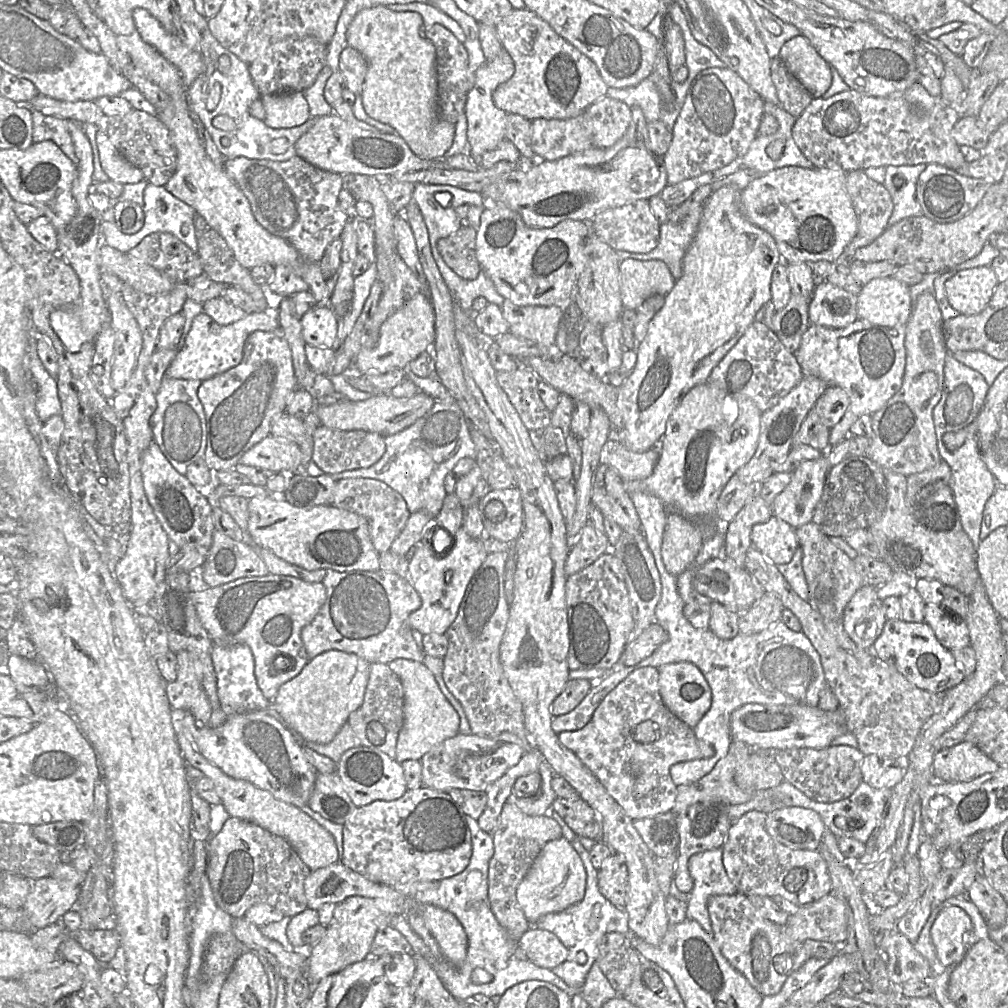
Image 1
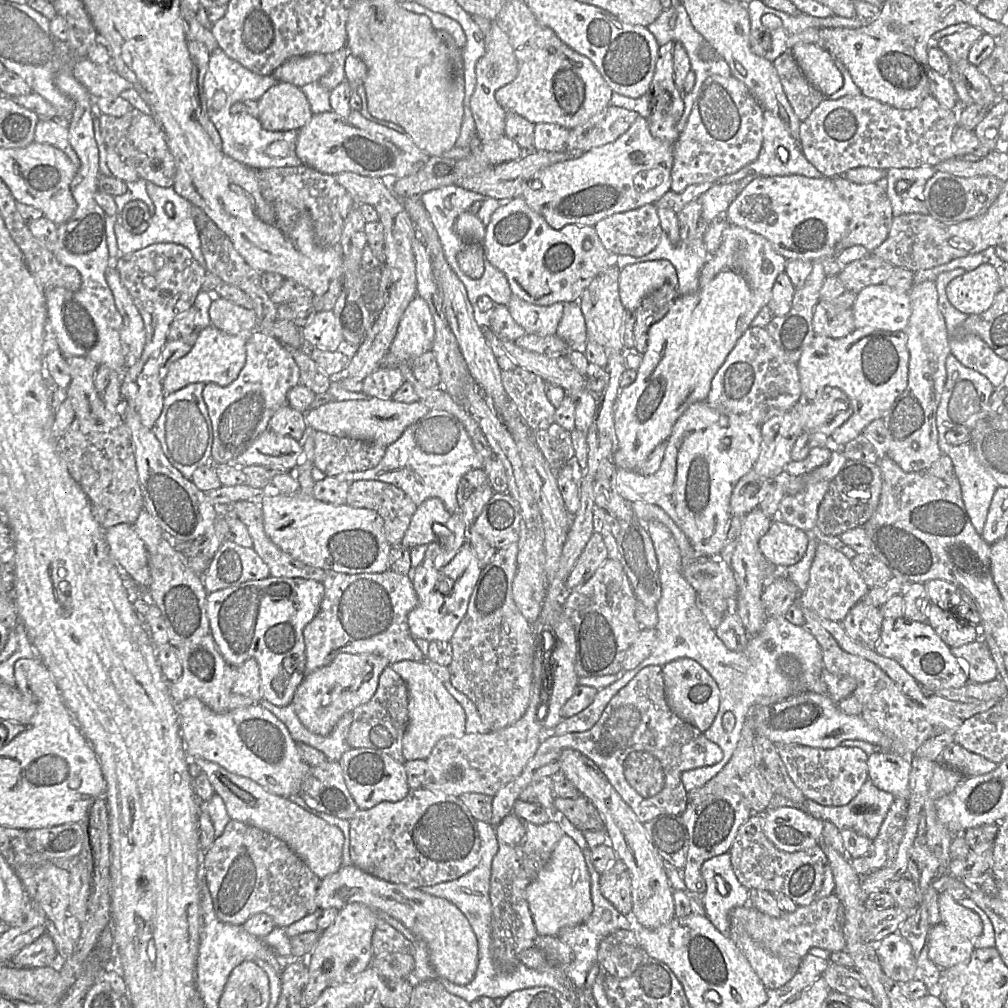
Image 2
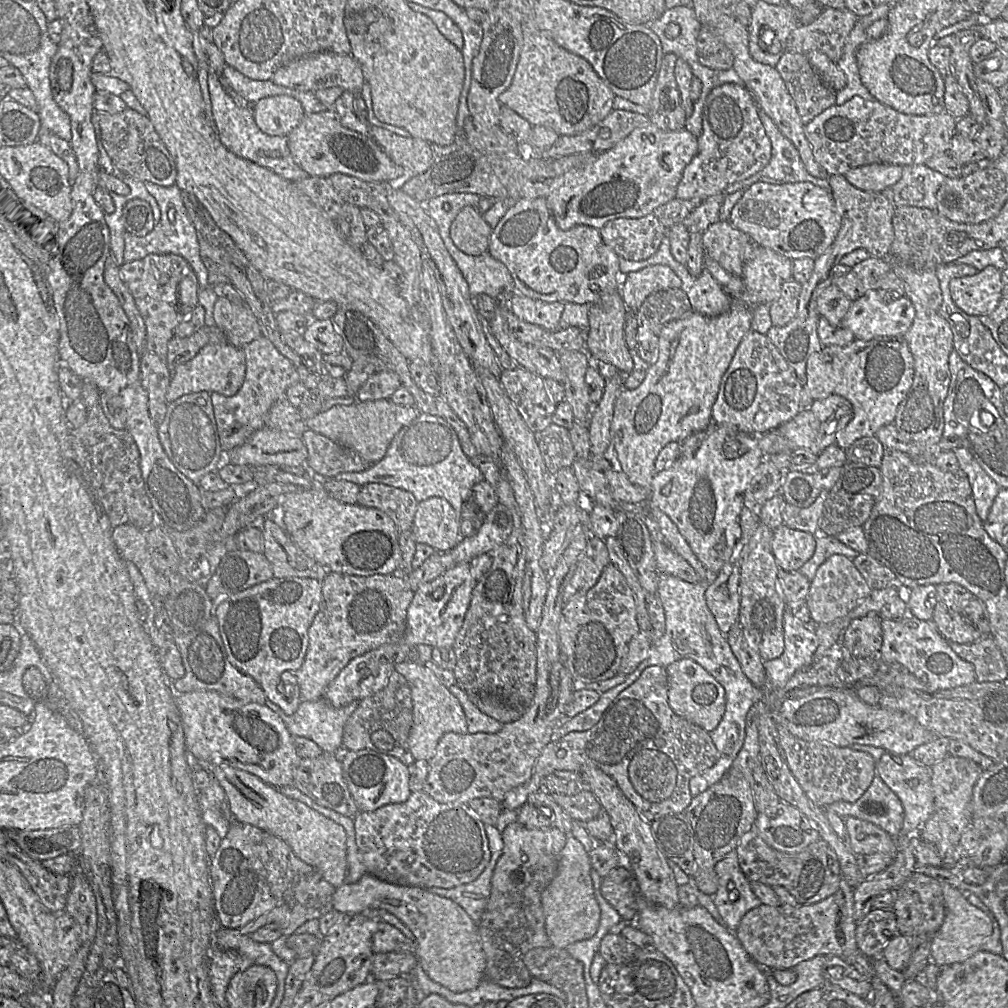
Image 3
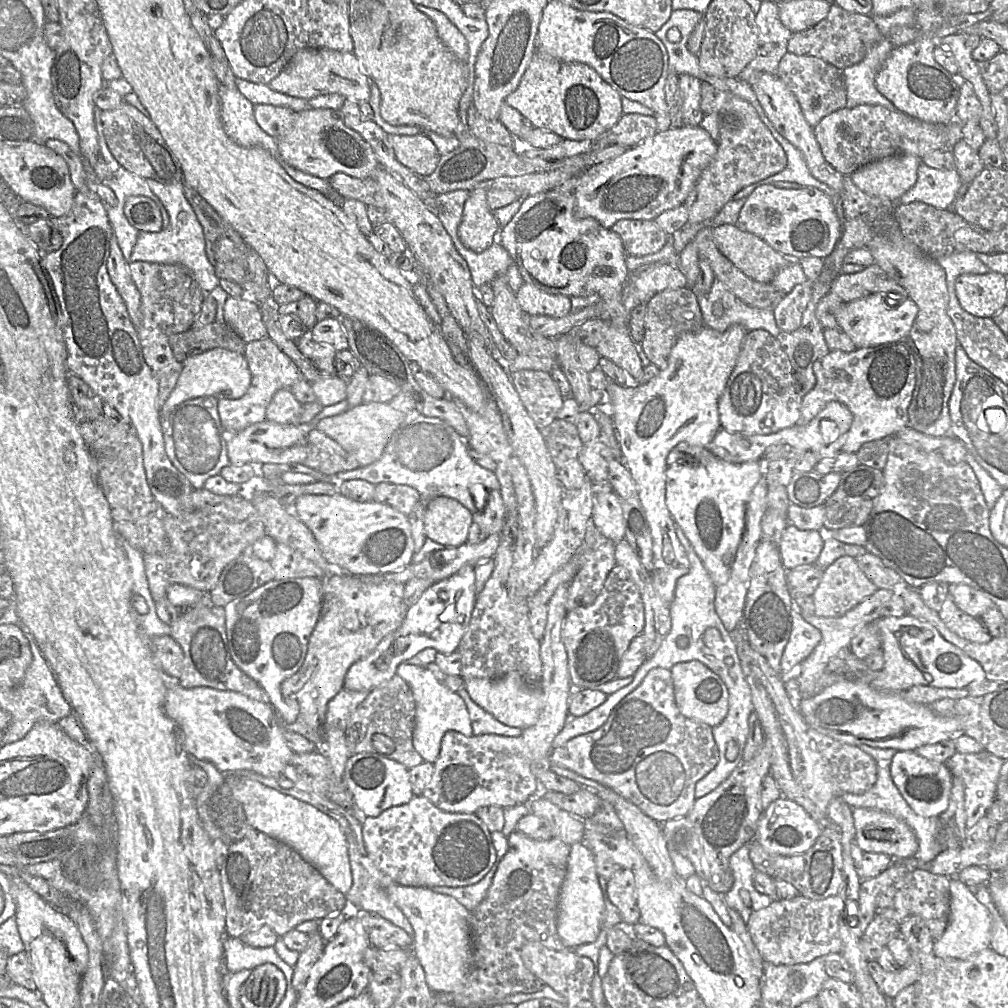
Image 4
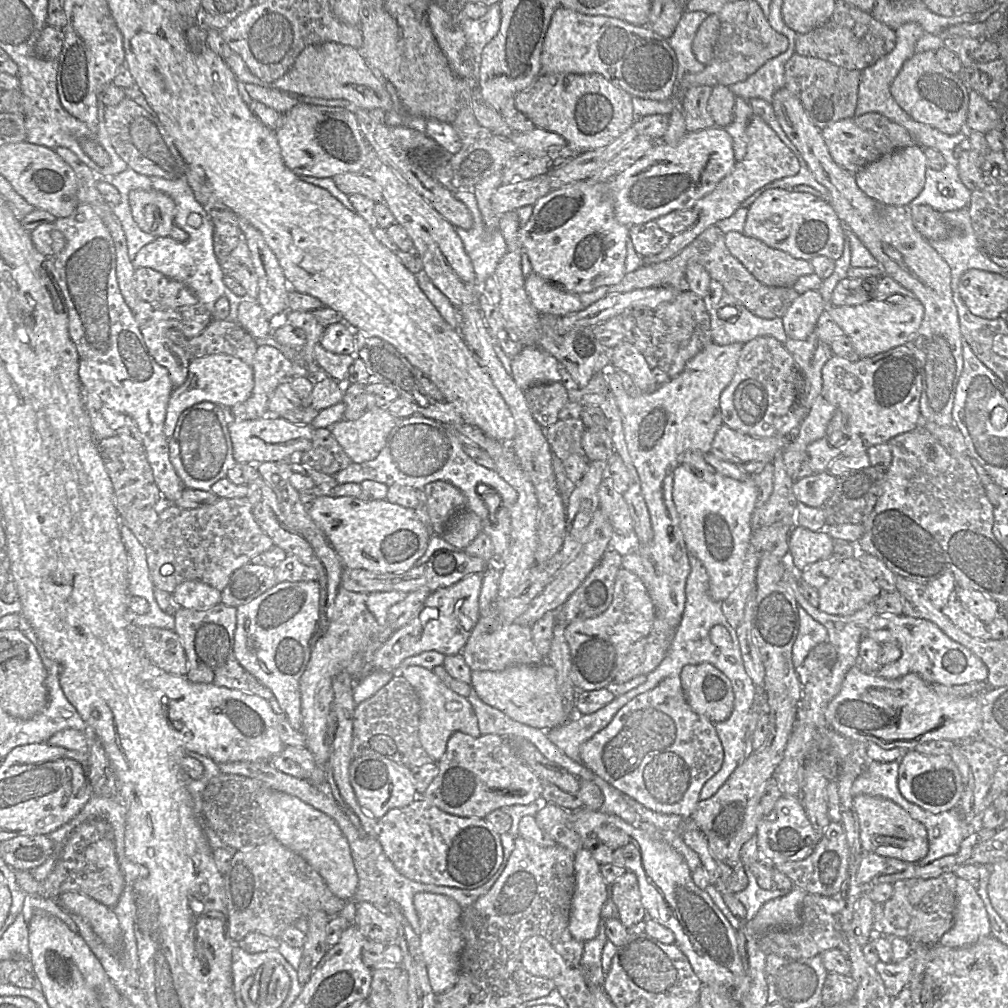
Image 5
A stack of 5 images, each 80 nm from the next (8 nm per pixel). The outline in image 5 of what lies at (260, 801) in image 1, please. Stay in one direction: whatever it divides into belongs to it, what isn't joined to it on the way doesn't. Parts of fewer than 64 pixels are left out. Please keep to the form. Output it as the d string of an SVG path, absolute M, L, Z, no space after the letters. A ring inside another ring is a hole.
M266 789L257 796L257 803L275 839L302 856L310 866L320 874L329 890L335 896L344 901L352 900L357 888L358 878L348 841L336 822L325 813L305 803L298 797L278 790Z

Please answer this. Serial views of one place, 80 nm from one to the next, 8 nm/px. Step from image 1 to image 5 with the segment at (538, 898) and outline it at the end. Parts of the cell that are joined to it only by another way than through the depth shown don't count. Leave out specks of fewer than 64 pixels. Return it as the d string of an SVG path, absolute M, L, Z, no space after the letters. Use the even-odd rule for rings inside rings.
M585 847L574 854L576 886L572 900L569 931L574 939L587 942L599 930L601 910L608 896L608 886L600 864Z

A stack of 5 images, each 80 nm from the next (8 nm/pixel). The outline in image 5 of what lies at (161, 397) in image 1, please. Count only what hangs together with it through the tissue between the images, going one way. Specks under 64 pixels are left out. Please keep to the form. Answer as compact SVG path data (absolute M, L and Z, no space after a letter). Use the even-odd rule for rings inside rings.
M208 401L195 404L180 414L168 447L170 461L185 489L211 491L212 485L225 478L228 470L236 465L229 434L231 421L226 408Z

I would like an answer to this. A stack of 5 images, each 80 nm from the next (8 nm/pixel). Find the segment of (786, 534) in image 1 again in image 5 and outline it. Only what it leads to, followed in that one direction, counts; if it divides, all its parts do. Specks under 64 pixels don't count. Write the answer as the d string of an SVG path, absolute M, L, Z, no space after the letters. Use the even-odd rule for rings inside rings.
M795 526L789 532L788 546L793 565L803 571L815 562L832 557L834 539L827 532Z

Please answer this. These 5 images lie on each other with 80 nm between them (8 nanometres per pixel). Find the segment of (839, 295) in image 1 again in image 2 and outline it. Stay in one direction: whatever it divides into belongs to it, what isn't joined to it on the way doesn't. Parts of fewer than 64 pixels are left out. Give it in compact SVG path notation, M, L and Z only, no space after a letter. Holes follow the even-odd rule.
M819 300L814 308L813 329L816 335L843 338L856 329L853 310Z

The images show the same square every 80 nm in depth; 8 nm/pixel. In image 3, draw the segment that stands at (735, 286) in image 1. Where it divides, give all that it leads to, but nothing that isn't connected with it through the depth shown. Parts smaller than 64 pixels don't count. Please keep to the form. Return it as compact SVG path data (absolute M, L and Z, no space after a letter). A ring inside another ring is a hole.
M754 245L754 249L751 252L751 257L744 263L741 278L745 286L744 293L742 294L740 298L733 299L733 303L727 312L720 314L718 316L714 316L714 317L707 317L700 313L693 312L690 316L684 319L674 320L667 323L660 332L658 359L654 364L650 365L648 369L646 370L646 376L642 384L632 390L622 389L621 392L619 393L616 399L614 415L613 415L612 424L611 424L611 439L612 439L614 450L617 454L617 460L619 461L619 464L620 464L620 469L627 474L628 478L630 479L632 483L645 487L645 488L649 488L651 486L653 477L656 474L655 460L658 454L660 453L660 451L668 443L681 442L688 436L697 432L705 431L711 427L711 425L713 424L712 407L717 398L722 377L724 373L726 372L726 370L728 369L741 340L751 330L752 310L754 306L757 306L759 304L770 305L778 299L779 294L781 293L782 284L786 282L787 280L793 278L792 277L792 259L782 254L779 254L775 252L774 250L769 249L767 247L764 247L761 245Z

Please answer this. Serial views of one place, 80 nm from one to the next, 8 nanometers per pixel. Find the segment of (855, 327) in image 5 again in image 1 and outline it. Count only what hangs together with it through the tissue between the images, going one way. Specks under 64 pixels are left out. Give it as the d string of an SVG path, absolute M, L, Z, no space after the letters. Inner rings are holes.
M894 277L876 278L862 287L857 296L857 316L874 325L893 328L908 322L912 314L910 287Z

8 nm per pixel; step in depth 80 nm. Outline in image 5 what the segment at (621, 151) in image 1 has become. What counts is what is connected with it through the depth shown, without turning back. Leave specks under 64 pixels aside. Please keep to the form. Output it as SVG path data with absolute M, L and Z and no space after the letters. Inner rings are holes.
M725 128L687 132L675 145L656 141L652 149L612 179L614 214L626 226L654 221L672 211L692 209L735 166L733 139Z

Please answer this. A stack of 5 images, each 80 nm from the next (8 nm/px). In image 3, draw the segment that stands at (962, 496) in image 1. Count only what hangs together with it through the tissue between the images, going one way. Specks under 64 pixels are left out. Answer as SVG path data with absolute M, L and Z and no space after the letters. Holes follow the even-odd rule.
M957 447L954 452L960 469L965 472L971 485L977 514L985 522L1001 488L980 466L967 448Z

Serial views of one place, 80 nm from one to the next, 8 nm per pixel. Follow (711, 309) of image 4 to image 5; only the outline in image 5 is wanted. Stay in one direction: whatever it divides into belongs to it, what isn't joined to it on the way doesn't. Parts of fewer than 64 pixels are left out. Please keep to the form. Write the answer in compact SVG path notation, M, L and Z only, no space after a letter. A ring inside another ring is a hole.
M725 290L717 306L709 311L709 316L712 340L717 345L745 344L760 336L773 337L782 344L788 339L781 318L765 319L758 317ZM727 306L735 308L737 315L730 319L719 319L717 310L722 310Z

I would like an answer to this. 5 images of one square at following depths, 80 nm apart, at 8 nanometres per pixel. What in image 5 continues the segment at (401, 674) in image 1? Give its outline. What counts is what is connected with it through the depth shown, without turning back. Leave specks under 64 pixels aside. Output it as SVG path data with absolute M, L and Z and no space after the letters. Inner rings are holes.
M408 666L402 672L416 691L420 702L418 727L419 741L427 754L437 763L444 755L447 741L455 732L463 732L472 737L481 736L478 719L468 699L452 691L429 669L420 666Z

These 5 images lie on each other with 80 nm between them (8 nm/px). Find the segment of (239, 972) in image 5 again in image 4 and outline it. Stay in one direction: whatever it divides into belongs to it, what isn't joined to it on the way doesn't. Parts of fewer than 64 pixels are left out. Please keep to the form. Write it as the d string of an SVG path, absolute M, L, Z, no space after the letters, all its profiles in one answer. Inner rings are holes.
M226 936L224 939L224 966L226 972L252 970L265 963L271 963L285 975L287 984L292 984L293 967L283 961L273 947L255 948L246 945L240 938Z

